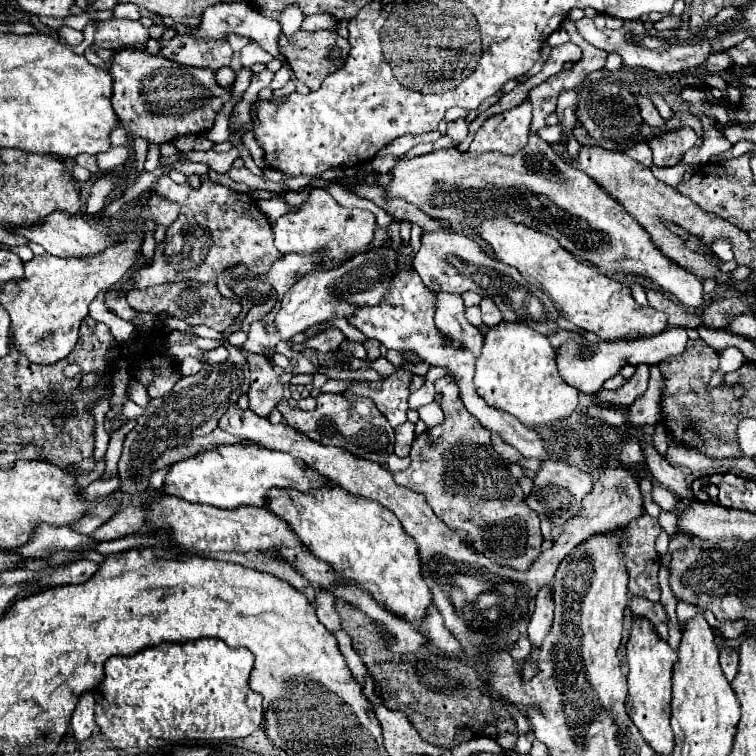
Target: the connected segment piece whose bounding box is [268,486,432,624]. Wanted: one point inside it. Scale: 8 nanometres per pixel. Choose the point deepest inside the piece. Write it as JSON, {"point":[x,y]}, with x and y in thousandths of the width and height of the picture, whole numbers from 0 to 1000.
{"point":[480,716]}

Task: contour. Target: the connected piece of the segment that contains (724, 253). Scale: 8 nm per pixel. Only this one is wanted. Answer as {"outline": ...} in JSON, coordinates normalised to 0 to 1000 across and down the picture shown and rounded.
{"outline":[[[950,315],[942,320],[942,333],[955,344],[955,347],[966,347],[971,344],[971,333],[968,333],[968,325],[966,325],[966,317],[963,315]]]}

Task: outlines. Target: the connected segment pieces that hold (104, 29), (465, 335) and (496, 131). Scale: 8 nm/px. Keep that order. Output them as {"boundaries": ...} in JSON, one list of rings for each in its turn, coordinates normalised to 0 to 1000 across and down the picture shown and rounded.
{"boundaries":[[[[122,26],[127,32],[124,58],[130,63],[177,63],[183,58],[193,58],[198,53],[196,40],[177,26]]],[[[577,386],[577,434],[593,442],[601,452],[611,455],[627,468],[635,468],[638,460],[638,439],[627,434],[614,418],[614,399],[606,389]]],[[[698,132],[677,146],[648,153],[635,167],[616,201],[622,201],[622,206],[635,206],[640,201],[683,204],[698,188],[701,161],[704,161],[704,143]]]]}

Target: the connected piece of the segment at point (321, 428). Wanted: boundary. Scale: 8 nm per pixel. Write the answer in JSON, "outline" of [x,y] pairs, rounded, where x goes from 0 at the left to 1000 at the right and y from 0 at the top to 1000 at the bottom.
{"outline":[[[421,521],[418,540],[413,545],[384,540],[378,529],[370,529],[365,540],[386,566],[405,574],[410,582],[421,587],[447,590],[468,603],[476,603],[500,614],[511,614],[513,603],[521,598],[521,566],[500,545],[500,540],[495,540],[495,534],[489,534],[489,529],[484,526],[458,529],[452,521]]]}

